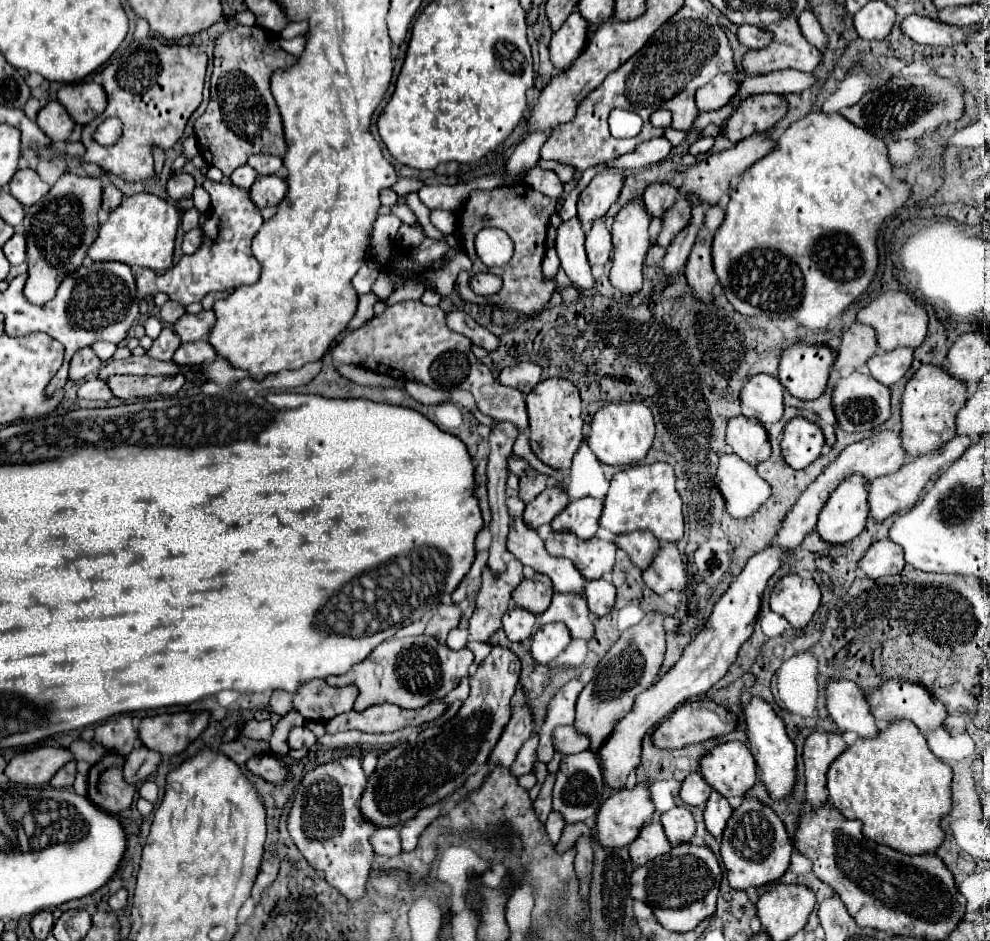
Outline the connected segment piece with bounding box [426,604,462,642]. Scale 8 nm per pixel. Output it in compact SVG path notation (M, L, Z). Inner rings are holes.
M448 604L444 608L440 608L438 614L434 614L426 626L426 634L432 634L438 638L438 642L446 642L446 636L452 628L458 626L460 622L460 606L456 604Z

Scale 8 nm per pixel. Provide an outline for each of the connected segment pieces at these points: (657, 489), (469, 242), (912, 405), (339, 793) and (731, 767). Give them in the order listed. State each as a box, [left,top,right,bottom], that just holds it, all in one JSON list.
[[600,464,684,542],[456,184,556,326],[902,366,966,458],[288,756,376,900],[700,742,756,796]]

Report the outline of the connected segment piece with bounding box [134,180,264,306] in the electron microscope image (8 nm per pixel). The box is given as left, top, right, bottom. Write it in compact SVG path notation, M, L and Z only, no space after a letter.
M206 180L204 190L210 194L210 216L202 226L202 244L192 256L182 256L178 264L164 270L164 274L156 274L148 268L134 268L136 290L140 298L148 294L164 292L170 300L188 306L192 302L200 302L208 292L218 290L234 290L244 284L254 284L260 278L260 264L252 256L250 242L258 234L264 224L260 210L254 206L249 191L240 190L232 183Z

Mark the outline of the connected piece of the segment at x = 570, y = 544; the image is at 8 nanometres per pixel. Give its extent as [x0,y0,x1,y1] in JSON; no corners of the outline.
[546,532,616,580]

